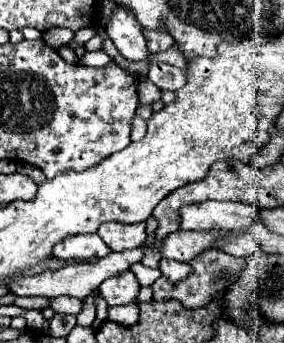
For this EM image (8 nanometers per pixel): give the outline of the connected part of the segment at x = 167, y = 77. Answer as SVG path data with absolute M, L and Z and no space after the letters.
M149 61L147 77L163 91L177 91L185 85L185 71L173 67L169 63L151 63Z

